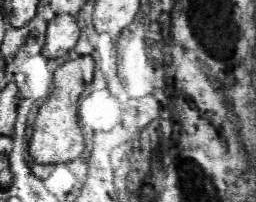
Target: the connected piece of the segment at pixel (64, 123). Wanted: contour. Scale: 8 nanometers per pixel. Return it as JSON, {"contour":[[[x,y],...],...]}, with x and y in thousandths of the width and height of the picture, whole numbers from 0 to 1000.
{"contour":[[[352,272],[273,292],[219,342],[211,450],[152,535],[133,658],[117,688],[117,777],[141,807],[156,817],[266,807],[313,777],[313,757],[328,748],[328,688],[305,619],[305,490],[320,480],[336,421],[359,411],[359,391],[367,391],[367,292]]]}

